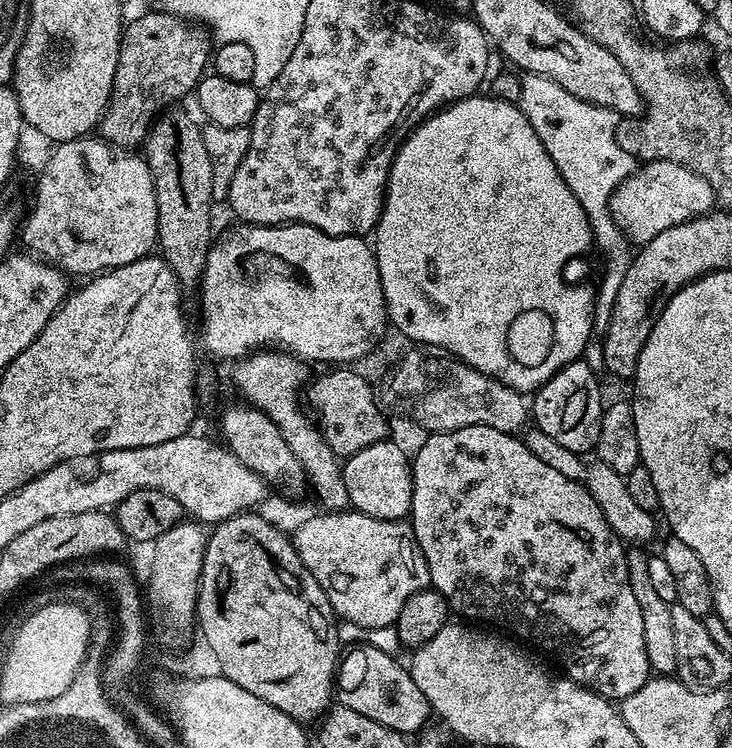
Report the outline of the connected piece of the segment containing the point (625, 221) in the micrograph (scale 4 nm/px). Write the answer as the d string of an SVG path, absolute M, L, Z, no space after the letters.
M651 160L643 163L616 188L609 208L616 227L631 243L643 246L670 226L713 211L715 204L713 188L701 175L672 160Z

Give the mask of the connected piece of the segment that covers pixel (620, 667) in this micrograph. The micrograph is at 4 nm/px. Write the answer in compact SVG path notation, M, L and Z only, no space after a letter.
M466 426L462 430L454 430L453 432L433 432L423 437L424 445L417 450L416 456L411 457L412 462L412 511L410 513L410 523L412 525L412 534L416 537L418 546L422 550L422 554L426 558L426 566L428 567L428 579L431 587L440 592L444 596L445 602L448 603L449 609L453 613L456 612L457 617L463 618L465 621L481 620L484 624L493 624L496 628L509 628L516 636L529 636L538 647L544 652L549 652L558 663L561 664L563 671L569 680L573 680L575 684L582 685L583 688L589 688L591 692L596 692L600 696L604 696L607 700L619 702L625 700L637 692L642 685L650 678L650 669L648 659L646 658L646 641L642 638L642 610L638 610L638 602L634 599L634 590L630 590L630 574L626 570L626 548L621 539L616 535L610 524L603 517L602 510L598 506L598 502L590 495L585 485L579 480L571 480L566 478L566 474L558 474L558 470L546 466L546 462L542 462L533 452L529 452L525 448L521 439L518 439L511 432L503 432L502 430L494 430L490 426Z

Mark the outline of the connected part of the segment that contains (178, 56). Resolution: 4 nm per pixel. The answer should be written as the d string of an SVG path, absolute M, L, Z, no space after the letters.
M163 10L144 12L129 24L127 21L120 33L112 99L99 122L99 135L120 150L135 149L135 144L143 145L161 111L160 104L172 106L176 104L175 100L195 93L197 84L206 75L213 48L209 33L201 25Z

